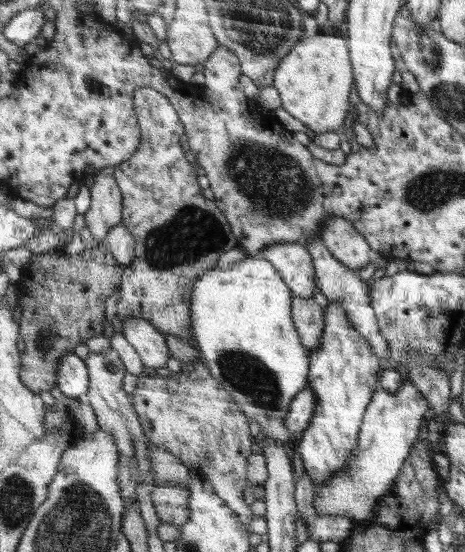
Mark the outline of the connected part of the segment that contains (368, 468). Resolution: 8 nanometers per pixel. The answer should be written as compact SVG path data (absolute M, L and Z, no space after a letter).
M402 375L401 387L396 392L376 391L363 418L359 434L359 447L352 451L354 457L334 479L314 493L314 508L322 515L342 516L350 520L366 521L372 518L372 508L378 497L384 496L396 484L404 461L411 455L412 447L422 432L424 413L431 410L431 403L409 380Z

